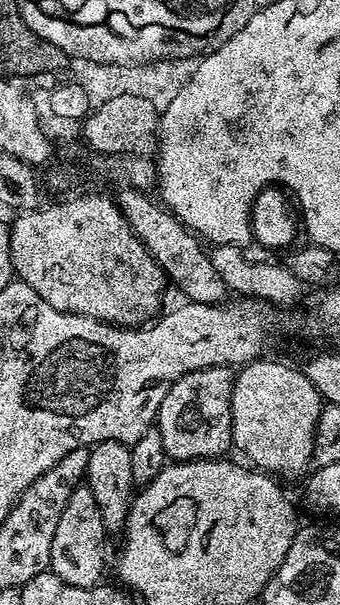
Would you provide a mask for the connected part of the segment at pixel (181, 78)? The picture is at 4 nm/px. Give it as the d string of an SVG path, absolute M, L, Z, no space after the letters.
M175 57L168 61L152 61L149 63L111 63L109 61L80 61L72 65L73 80L84 87L91 106L100 106L108 99L117 99L120 95L140 95L149 97L155 102L158 93L162 93L159 106L164 107L186 84L194 74L196 61L193 57Z

